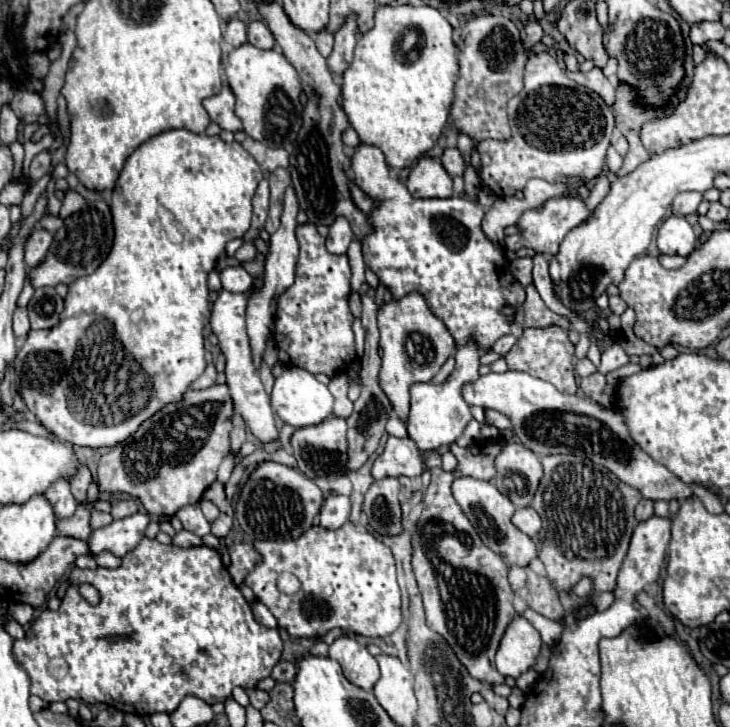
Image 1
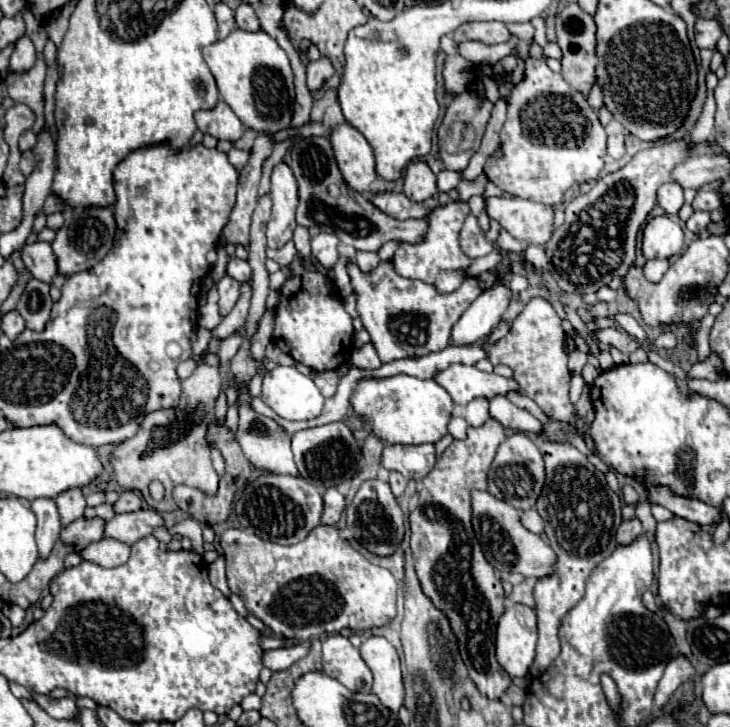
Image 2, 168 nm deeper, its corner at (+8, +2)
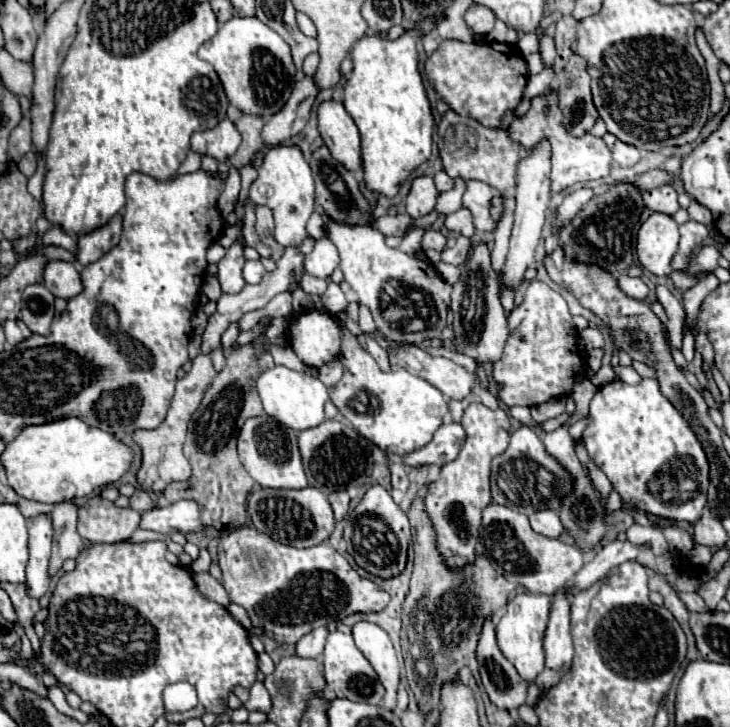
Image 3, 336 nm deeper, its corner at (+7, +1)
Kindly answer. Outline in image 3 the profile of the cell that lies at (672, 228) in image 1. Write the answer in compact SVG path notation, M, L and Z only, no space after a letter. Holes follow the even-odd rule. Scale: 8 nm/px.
M653 213L637 233L639 263L653 275L671 275L671 259L679 245L679 225L671 215Z

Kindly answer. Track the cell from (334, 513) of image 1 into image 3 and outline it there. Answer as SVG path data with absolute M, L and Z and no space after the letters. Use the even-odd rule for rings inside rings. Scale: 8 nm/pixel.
M337 491L337 493L331 493L329 495L329 503L333 507L333 513L335 513L335 521L341 521L349 509L349 495L347 491Z

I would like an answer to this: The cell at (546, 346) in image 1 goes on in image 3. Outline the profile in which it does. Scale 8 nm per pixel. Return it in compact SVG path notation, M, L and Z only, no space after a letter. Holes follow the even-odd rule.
M531 281L525 299L509 315L509 339L499 361L493 363L493 379L503 385L499 399L505 405L541 405L549 399L569 395L581 363L577 339L571 327L565 299L541 281Z

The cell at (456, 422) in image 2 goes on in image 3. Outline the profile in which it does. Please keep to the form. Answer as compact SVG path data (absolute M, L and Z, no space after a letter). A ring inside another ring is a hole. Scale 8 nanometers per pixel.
M447 423L439 427L431 443L407 453L403 457L403 463L407 467L425 467L425 465L443 467L445 463L457 457L463 443L465 443L465 431L461 423Z

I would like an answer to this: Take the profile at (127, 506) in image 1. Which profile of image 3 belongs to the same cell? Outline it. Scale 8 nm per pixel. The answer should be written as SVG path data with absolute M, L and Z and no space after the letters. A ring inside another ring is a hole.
M137 487L135 489L135 493L131 495L131 509L137 509L139 513L143 513L143 511L147 511L147 509L151 509L153 507L153 501L151 501L151 497L149 497L149 493L147 491L143 491L141 487Z

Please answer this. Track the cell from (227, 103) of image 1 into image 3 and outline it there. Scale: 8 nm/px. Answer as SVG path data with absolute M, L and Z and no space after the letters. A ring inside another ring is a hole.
M227 117L217 123L217 127L207 131L197 131L191 137L191 149L199 155L211 155L217 161L227 159L237 151L241 143L241 133L237 131L235 123L231 123Z

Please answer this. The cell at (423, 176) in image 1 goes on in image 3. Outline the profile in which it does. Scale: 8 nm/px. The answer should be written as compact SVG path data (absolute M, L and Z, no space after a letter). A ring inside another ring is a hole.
M427 175L415 177L405 201L407 213L411 217L423 217L435 207L435 201L437 201L437 189L435 189L433 179Z

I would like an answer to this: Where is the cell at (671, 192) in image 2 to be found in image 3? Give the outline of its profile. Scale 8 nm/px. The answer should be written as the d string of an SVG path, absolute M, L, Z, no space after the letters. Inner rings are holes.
M663 185L663 187L657 187L657 189L651 189L651 191L645 191L643 193L643 201L645 205L655 211L655 213L665 213L665 215L675 215L677 209L679 209L679 203L677 203L677 193L671 185Z

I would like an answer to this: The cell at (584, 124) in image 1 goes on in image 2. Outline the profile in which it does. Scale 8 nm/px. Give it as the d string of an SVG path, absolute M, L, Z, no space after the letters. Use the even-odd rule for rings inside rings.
M526 60L526 78L518 86L514 86L508 98L508 116L500 132L500 140L504 146L504 156L494 160L488 158L486 174L488 178L504 192L512 196L526 198L532 202L558 206L562 196L574 184L582 184L586 180L596 180L600 170L604 168L606 156L606 132L596 116L596 112L588 106L584 96L570 88L570 84L562 78L562 74L552 72L546 66L546 60Z

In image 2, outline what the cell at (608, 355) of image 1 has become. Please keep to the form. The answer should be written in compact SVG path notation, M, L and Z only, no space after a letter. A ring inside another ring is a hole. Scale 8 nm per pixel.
M580 374L572 376L569 393L569 398L572 404L575 404L579 400L584 386L586 386L586 383Z

